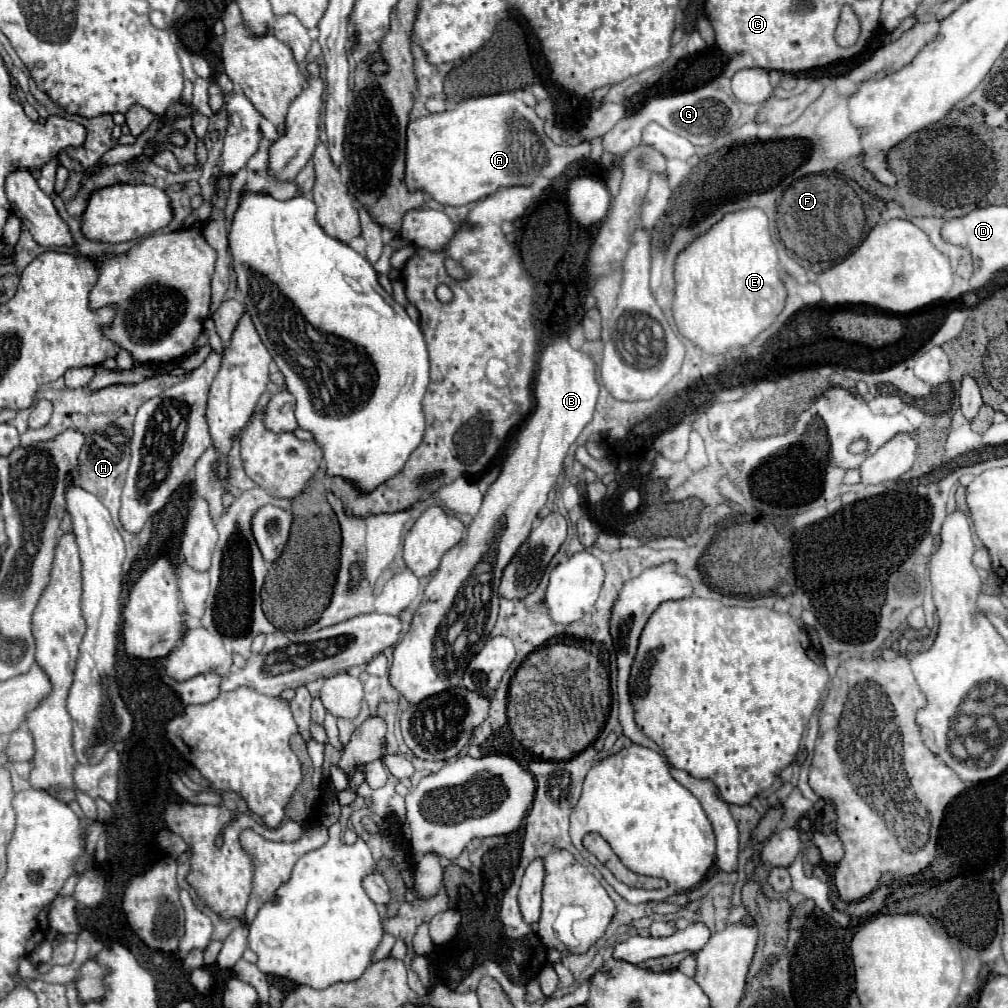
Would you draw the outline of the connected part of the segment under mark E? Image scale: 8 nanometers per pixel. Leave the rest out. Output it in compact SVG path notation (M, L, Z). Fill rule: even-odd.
M739 209L723 215L713 227L695 237L691 243L679 251L675 259L675 301L673 301L673 317L679 333L693 341L707 353L725 353L733 347L743 347L755 339L761 331L765 331L775 317L781 313L785 305L785 287L779 281L779 259L777 247L773 245L769 233L767 215L757 209Z

